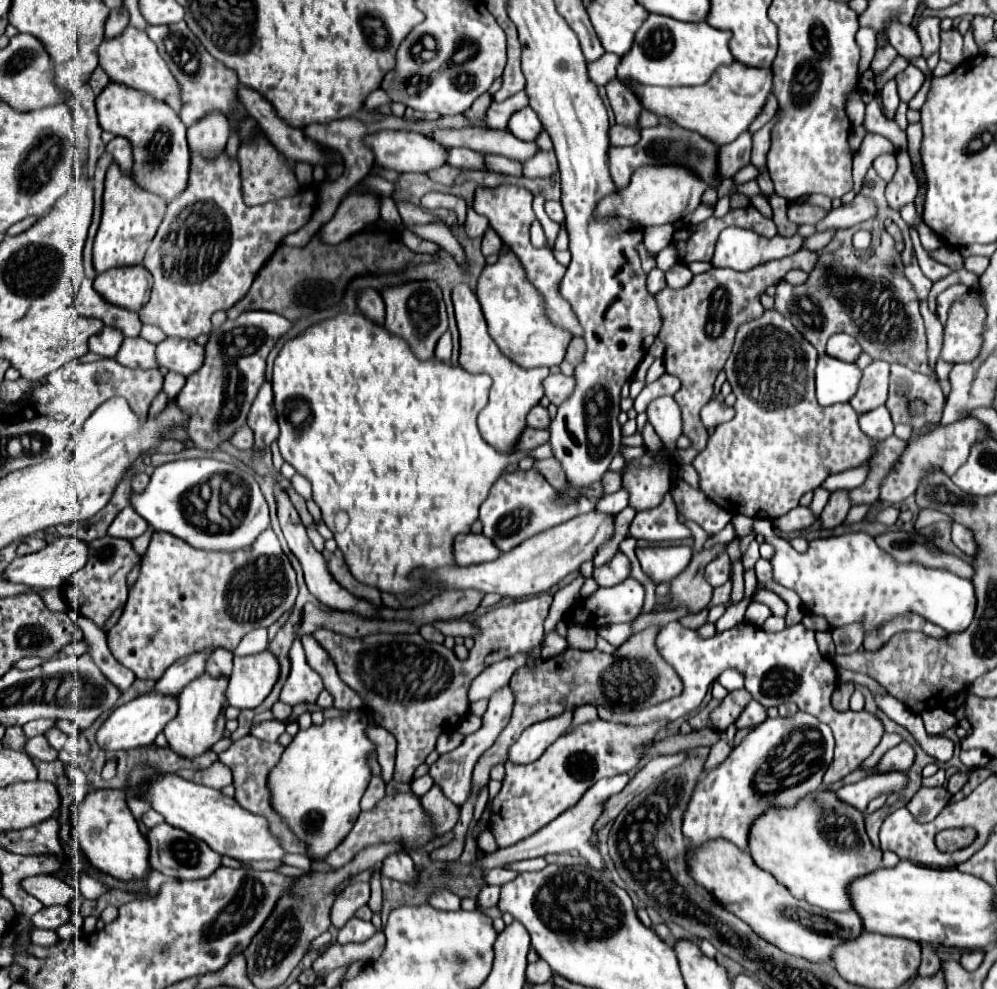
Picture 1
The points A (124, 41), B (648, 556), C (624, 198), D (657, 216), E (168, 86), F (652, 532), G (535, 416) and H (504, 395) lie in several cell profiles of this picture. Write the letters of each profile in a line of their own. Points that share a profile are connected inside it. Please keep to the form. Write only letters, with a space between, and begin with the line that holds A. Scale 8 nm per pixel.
A E
B
C D
F
G
H

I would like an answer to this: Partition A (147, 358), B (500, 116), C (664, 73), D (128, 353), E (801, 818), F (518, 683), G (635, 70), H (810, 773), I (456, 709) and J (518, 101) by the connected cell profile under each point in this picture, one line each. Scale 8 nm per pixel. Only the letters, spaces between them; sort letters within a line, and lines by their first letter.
A D
B J
C G
E
F
H
I

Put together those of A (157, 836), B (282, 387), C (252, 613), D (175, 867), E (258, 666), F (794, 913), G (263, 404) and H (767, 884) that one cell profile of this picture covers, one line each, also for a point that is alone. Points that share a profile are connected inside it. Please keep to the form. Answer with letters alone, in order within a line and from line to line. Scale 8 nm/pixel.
A D
B
C
E
F H
G

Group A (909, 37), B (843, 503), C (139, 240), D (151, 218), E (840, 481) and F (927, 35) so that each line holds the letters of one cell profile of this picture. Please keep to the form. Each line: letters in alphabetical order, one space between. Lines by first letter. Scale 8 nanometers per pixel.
A
B
C D
E
F

